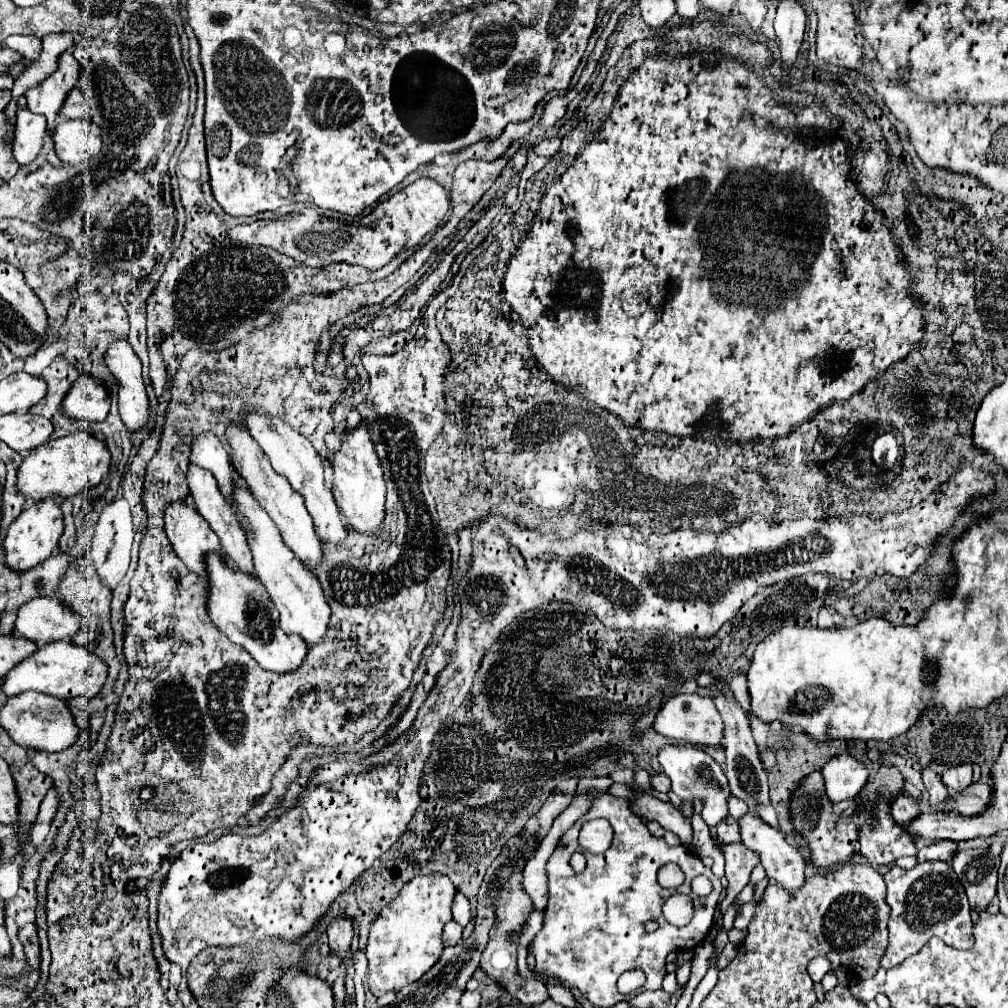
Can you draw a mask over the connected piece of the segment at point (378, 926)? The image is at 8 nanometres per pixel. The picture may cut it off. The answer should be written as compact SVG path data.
M435 872L427 876L415 876L371 922L365 954L369 960L367 988L373 996L379 998L393 988L401 988L419 980L439 960L443 952L441 932L451 920L453 896L455 886L445 874Z

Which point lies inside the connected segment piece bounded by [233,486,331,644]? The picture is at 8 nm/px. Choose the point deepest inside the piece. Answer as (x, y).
(295, 591)

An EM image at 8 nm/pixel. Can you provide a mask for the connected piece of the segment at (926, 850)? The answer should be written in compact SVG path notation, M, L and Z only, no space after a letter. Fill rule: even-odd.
M931 842L923 846L917 852L917 862L927 862L927 860L951 860L951 852L957 850L955 842Z

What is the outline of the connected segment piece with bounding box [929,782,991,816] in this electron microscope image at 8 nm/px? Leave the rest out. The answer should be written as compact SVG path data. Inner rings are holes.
M973 782L965 792L951 794L941 804L929 804L929 808L935 812L957 812L965 816L973 816L983 812L989 806L991 798L991 786L985 782Z

